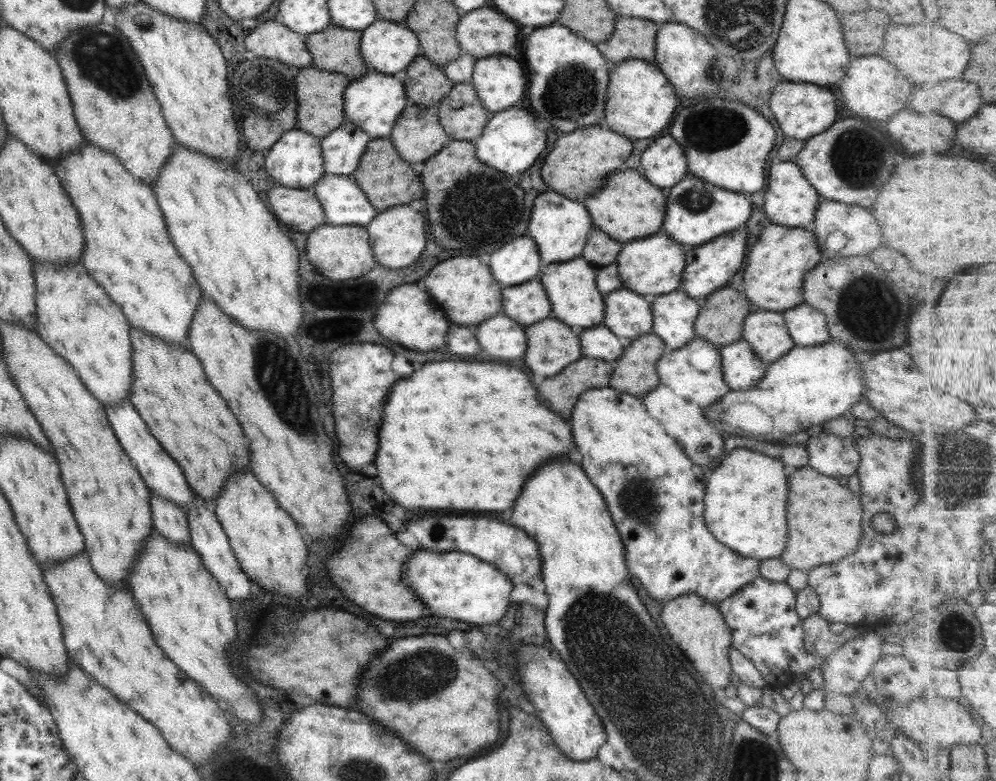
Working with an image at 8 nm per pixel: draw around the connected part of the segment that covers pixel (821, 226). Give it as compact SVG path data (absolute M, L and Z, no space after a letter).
M821 199L816 204L812 222L816 244L819 244L819 250L821 252L825 252L825 239L832 232L841 232L841 235L847 239L847 243L839 252L835 255L827 253L827 256L843 258L873 256L869 252L871 250L877 250L877 246L881 242L881 236L879 236L881 232L879 232L879 226L875 224L875 218L865 208L860 206L851 206Z

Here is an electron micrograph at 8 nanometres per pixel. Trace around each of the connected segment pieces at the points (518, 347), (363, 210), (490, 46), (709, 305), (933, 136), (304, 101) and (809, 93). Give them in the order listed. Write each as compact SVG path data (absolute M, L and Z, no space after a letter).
M502 312L481 322L474 335L480 350L487 352L491 358L517 360L526 349L523 326L513 322Z
M323 174L309 189L317 197L327 225L364 228L377 213L351 176Z
M489 8L461 14L456 25L458 47L474 59L506 55L515 46L517 26Z
M722 288L696 302L699 305L694 320L697 337L719 348L742 338L742 322L749 314L750 305L743 292Z
M899 110L885 124L887 134L909 152L945 152L957 138L957 122L939 114Z
M313 66L296 70L294 78L297 94L295 128L322 139L345 120L342 109L343 90L349 82L343 74L319 72L319 69L315 70Z
M781 82L781 84L777 84L770 96L769 108L771 108L775 122L781 128L778 130L778 134L783 132L787 138L803 141L827 130L835 122L835 116L837 116L833 94L829 94L827 90L821 90L819 86L803 84L803 82Z

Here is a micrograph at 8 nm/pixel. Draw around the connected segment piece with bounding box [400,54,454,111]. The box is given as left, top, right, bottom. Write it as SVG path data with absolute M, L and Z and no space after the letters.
M421 54L404 68L400 79L409 102L436 110L440 100L454 85L441 71Z

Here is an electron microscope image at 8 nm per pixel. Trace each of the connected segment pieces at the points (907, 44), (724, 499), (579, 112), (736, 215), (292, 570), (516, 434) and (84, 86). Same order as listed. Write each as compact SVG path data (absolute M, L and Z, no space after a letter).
M889 26L885 30L885 54L889 62L917 84L937 84L963 78L971 60L969 42L943 26Z
M731 448L725 455L719 466L713 468L711 476L705 484L705 496L703 496L703 520L707 530L713 538L734 550L745 558L756 558L758 561L777 559L785 548L785 474L779 460L773 460L759 452L753 452L746 448Z
M559 24L533 30L520 44L523 48L522 65L526 76L527 100L535 116L544 118L555 128L561 128L561 134L581 127L601 124L609 68L601 58L601 54L597 52L599 48L595 48L583 38L577 38L575 34L571 34L567 28Z
M687 175L675 183L665 198L665 218L661 228L673 242L679 242L683 246L699 246L731 233L731 230L735 230L749 218L749 212L751 204L741 193L723 190L700 178Z
M233 472L225 480L219 498L214 498L214 500L214 516L227 535L229 546L234 552L239 568L248 576L249 580L259 584L265 590L275 590L277 594L285 594L289 598L299 598L307 590L305 578L299 573L301 568L305 566L307 550L305 550L303 538L297 534L296 522L276 503L276 500L271 498L271 494L253 478L251 472Z
M427 362L421 370L415 370L413 374L409 374L407 378L397 380L391 386L391 394L387 394L385 406L383 406L383 414L381 414L381 428L377 432L377 452L373 458L373 466L377 468L377 480L381 490L401 508L405 510L413 510L413 508L421 508L421 510L481 510L481 512L501 512L505 508L511 508L515 496L519 494L519 488L523 486L523 482L527 480L529 474L533 474L533 470L545 460L555 458L555 456L567 456L567 448L573 446L571 442L571 430L565 426L565 422L549 412L547 408L541 408L537 398L535 398L535 390L529 384L527 376L523 372L519 372L517 368L507 368L501 364L467 364L467 362Z
M107 8L97 24L71 31L62 38L52 55L65 81L81 136L116 156L129 174L150 186L175 142L142 66L127 39L112 24L112 12Z

